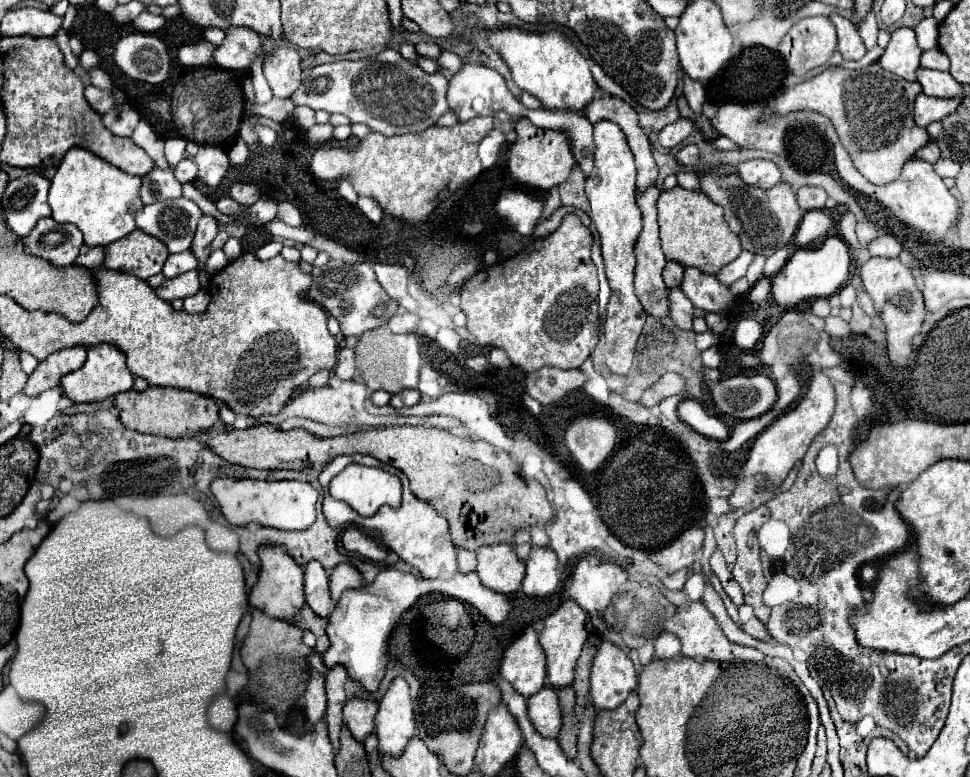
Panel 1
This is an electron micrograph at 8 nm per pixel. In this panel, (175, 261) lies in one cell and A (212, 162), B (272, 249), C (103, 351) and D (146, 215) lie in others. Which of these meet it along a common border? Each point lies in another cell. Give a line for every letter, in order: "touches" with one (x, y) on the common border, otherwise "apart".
A: apart
B: apart
C: apart
D: touches (179, 251)

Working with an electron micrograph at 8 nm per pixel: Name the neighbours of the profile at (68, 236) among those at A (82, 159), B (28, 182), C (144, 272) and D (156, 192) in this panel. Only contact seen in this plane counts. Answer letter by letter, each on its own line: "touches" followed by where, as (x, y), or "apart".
A: touches (70, 223)
B: touches (35, 225)
C: apart
D: apart

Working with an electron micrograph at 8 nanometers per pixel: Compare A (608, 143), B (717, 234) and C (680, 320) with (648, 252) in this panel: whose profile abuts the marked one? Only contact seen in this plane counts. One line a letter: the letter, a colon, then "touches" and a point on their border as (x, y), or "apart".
A: touches (636, 259)
B: touches (658, 227)
C: touches (670, 302)

